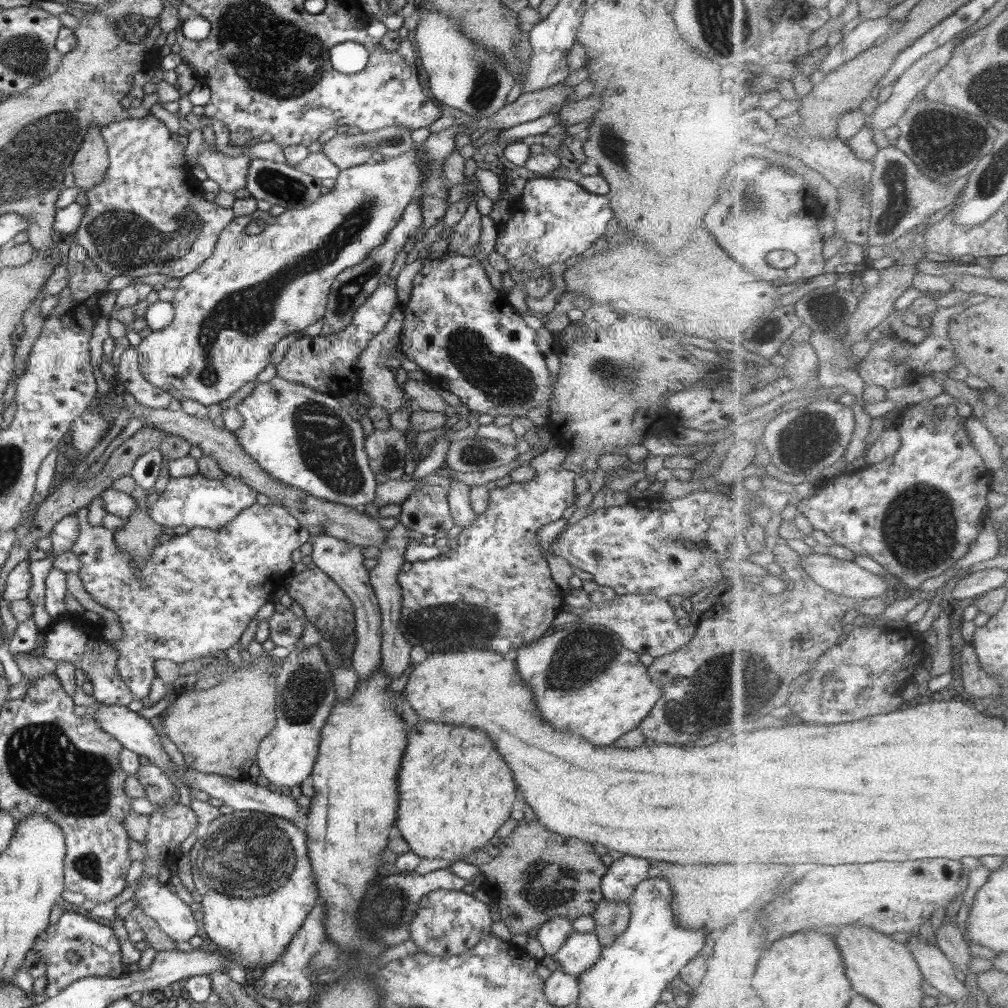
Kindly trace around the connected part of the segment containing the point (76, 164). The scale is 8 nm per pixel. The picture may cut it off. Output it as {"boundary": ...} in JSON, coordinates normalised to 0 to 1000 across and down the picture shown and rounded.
{"boundary":[[[90,123],[81,137],[79,148],[73,153],[69,170],[73,173],[74,184],[80,188],[92,187],[101,181],[107,169],[106,144],[100,128]]]}

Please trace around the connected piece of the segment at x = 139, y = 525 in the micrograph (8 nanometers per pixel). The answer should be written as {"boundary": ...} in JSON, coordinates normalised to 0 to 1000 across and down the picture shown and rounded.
{"boundary":[[[135,482],[133,487],[129,490],[135,500],[137,500],[137,507],[127,515],[123,516],[122,524],[116,525],[113,528],[115,543],[121,547],[121,549],[127,549],[131,553],[131,559],[135,561],[141,561],[147,553],[149,553],[149,547],[159,540],[158,532],[161,530],[161,522],[152,518],[148,512],[147,503],[145,500],[147,490],[143,484]]]}

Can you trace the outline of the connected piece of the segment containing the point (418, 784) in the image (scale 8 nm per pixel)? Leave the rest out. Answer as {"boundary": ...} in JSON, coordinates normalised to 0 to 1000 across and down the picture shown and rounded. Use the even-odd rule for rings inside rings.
{"boundary":[[[416,714],[415,718],[404,726],[404,739],[400,746],[399,757],[397,757],[395,776],[396,801],[392,820],[398,825],[398,830],[406,837],[408,844],[417,851],[438,851],[438,853],[448,856],[466,854],[465,851],[470,845],[485,839],[484,835],[492,829],[494,821],[506,812],[508,798],[510,798],[514,786],[506,761],[498,754],[498,750],[490,744],[488,734],[480,726],[468,724],[468,722],[462,722],[462,720],[450,720],[450,718],[444,720],[444,718],[437,718],[437,716],[421,716],[419,714]]]}

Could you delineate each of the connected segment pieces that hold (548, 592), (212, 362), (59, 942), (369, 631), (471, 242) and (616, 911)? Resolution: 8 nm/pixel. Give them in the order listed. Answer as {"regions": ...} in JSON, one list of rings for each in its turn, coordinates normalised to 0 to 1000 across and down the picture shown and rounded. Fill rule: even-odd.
{"regions":[[[[548,442],[527,455],[528,462],[532,467],[529,475],[516,479],[508,479],[502,483],[492,483],[491,486],[486,487],[484,505],[478,511],[474,511],[472,517],[466,523],[457,526],[457,529],[452,534],[454,537],[452,544],[442,545],[435,553],[423,558],[401,558],[394,571],[399,588],[398,609],[395,621],[398,629],[401,630],[401,633],[407,639],[411,641],[418,640],[425,648],[452,647],[454,645],[471,643],[472,645],[488,645],[501,651],[508,651],[517,641],[539,633],[538,630],[547,622],[548,615],[550,615],[553,608],[557,605],[561,597],[562,587],[554,582],[550,574],[548,574],[545,560],[542,554],[536,549],[533,530],[539,522],[558,515],[562,504],[565,503],[572,496],[570,488],[572,470],[557,462],[557,458],[562,451],[563,447],[561,444]]],[[[414,145],[403,151],[403,153],[399,153],[399,155],[385,157],[380,161],[373,162],[368,160],[338,169],[333,183],[328,187],[328,189],[324,192],[318,192],[317,196],[308,202],[308,204],[296,207],[284,207],[276,214],[270,214],[266,209],[260,209],[256,206],[250,212],[236,216],[233,214],[232,218],[217,232],[216,240],[213,242],[212,250],[208,253],[208,256],[202,258],[192,270],[179,276],[179,284],[174,287],[174,294],[170,300],[174,308],[171,319],[166,325],[151,328],[149,332],[142,335],[139,341],[136,342],[138,366],[142,369],[143,375],[149,381],[168,389],[179,399],[184,395],[188,395],[202,403],[217,401],[219,398],[228,395],[232,389],[236,389],[239,383],[253,377],[254,373],[268,361],[268,351],[270,351],[274,341],[280,337],[281,333],[290,331],[291,329],[298,329],[302,325],[310,323],[315,317],[320,316],[325,300],[325,292],[333,274],[340,268],[343,268],[343,266],[357,262],[368,248],[381,242],[384,232],[399,216],[400,208],[415,194],[418,181],[420,181],[420,177],[422,176],[422,167],[419,166],[419,161],[415,157],[415,149],[413,147]],[[254,216],[262,218],[264,225],[257,232],[246,233],[242,230],[242,226],[244,226],[249,218],[254,218]]],[[[63,898],[63,905],[56,915],[56,918],[49,920],[34,935],[32,943],[42,947],[47,956],[47,977],[41,983],[48,990],[58,987],[70,975],[81,970],[119,970],[126,967],[125,959],[120,954],[120,943],[117,930],[113,928],[110,917],[95,915],[84,905],[77,906],[77,903],[67,898]],[[68,945],[78,945],[77,956],[69,954]]],[[[317,530],[310,532],[310,557],[319,564],[343,588],[351,602],[353,637],[348,649],[351,665],[357,674],[367,671],[378,661],[378,606],[366,576],[366,565],[361,563],[361,543],[351,542],[330,532]]],[[[472,197],[467,198],[459,216],[449,225],[444,248],[455,253],[471,255],[469,246],[476,238],[477,216]]],[[[598,891],[593,901],[586,907],[591,914],[590,926],[597,938],[605,938],[612,929],[621,923],[626,910],[623,895],[606,895]]]]}

